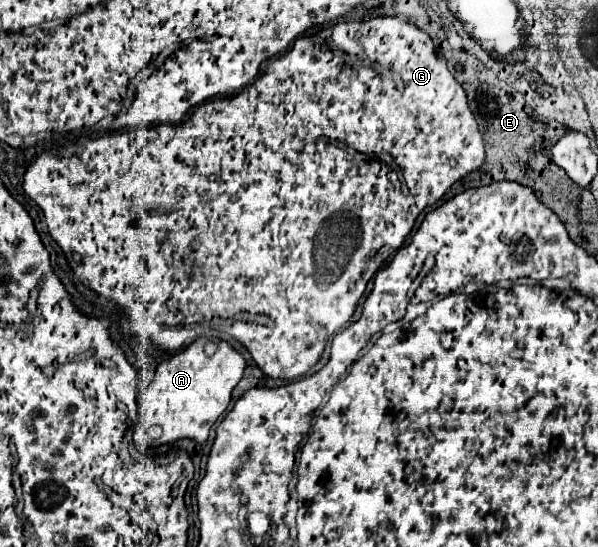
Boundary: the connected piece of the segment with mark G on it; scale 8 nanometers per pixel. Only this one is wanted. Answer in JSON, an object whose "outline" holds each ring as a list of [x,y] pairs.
{"outline":[[[375,17],[367,21],[339,21],[315,35],[299,37],[285,55],[267,63],[265,73],[255,79],[255,83],[233,97],[203,103],[181,123],[157,123],[97,139],[79,139],[69,147],[43,151],[27,167],[23,191],[43,209],[49,235],[63,249],[77,279],[93,293],[117,303],[129,315],[124,331],[137,339],[141,349],[148,351],[153,345],[155,349],[174,352],[187,341],[197,339],[201,327],[215,319],[233,319],[241,313],[267,315],[273,321],[271,327],[235,321],[229,327],[230,336],[247,347],[253,361],[267,377],[297,379],[321,359],[329,337],[353,317],[367,283],[379,267],[401,249],[419,213],[437,203],[455,181],[477,171],[483,161],[483,137],[467,105],[465,89],[447,69],[447,61],[431,37],[409,21]]]}

